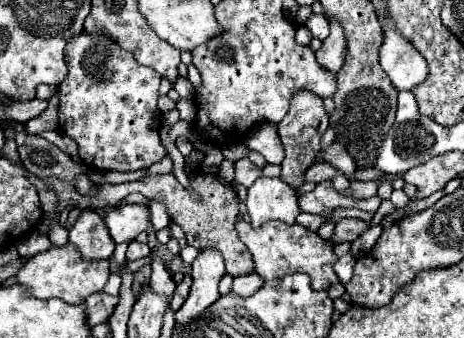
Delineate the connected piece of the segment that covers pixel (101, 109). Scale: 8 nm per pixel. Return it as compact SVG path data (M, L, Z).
M78 34L66 50L68 76L58 86L58 130L80 146L80 156L90 168L132 172L146 170L166 156L160 142L158 86L160 74L140 66L132 54L104 36Z

